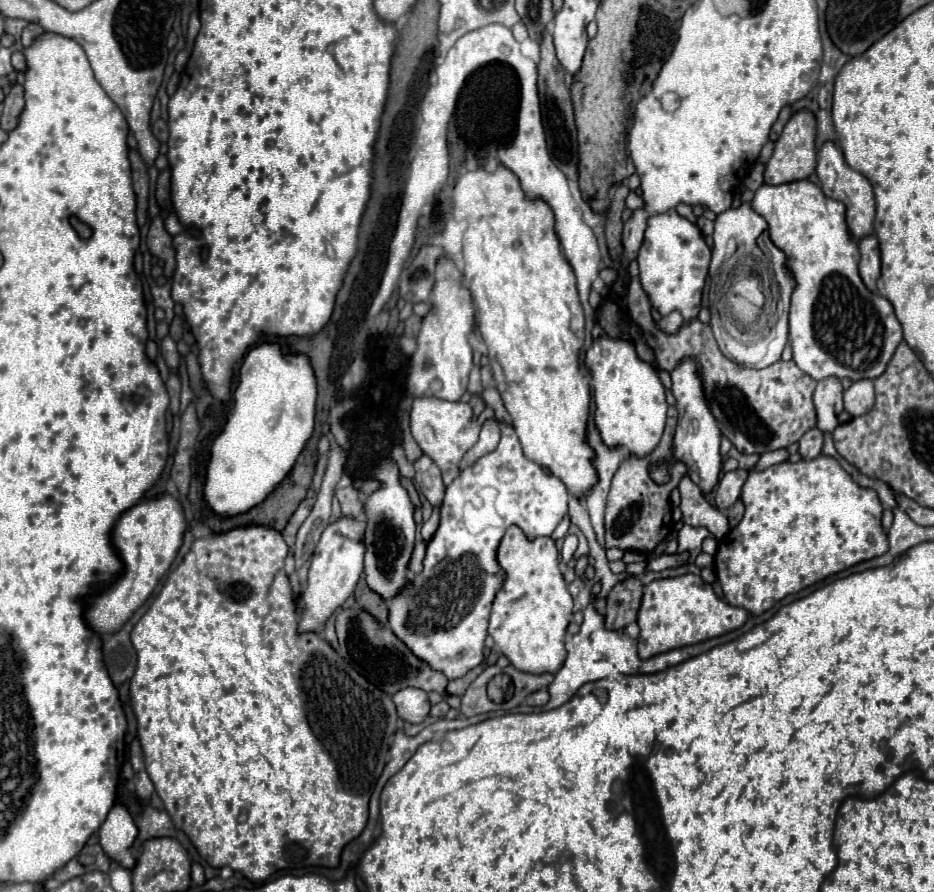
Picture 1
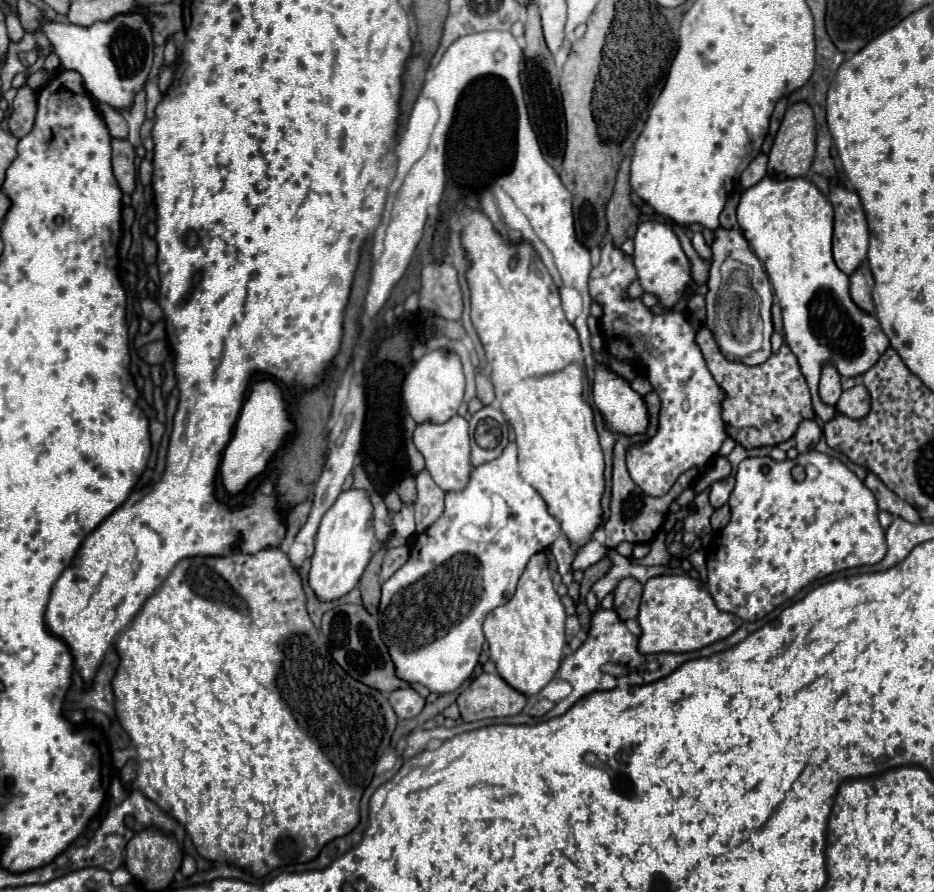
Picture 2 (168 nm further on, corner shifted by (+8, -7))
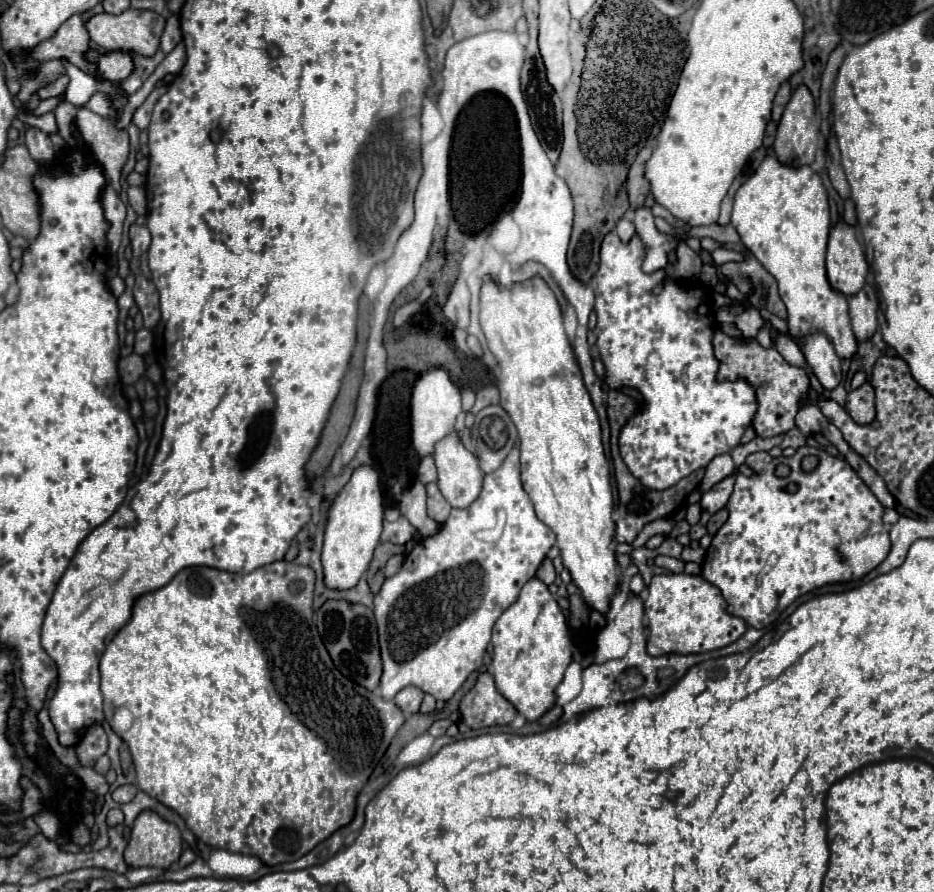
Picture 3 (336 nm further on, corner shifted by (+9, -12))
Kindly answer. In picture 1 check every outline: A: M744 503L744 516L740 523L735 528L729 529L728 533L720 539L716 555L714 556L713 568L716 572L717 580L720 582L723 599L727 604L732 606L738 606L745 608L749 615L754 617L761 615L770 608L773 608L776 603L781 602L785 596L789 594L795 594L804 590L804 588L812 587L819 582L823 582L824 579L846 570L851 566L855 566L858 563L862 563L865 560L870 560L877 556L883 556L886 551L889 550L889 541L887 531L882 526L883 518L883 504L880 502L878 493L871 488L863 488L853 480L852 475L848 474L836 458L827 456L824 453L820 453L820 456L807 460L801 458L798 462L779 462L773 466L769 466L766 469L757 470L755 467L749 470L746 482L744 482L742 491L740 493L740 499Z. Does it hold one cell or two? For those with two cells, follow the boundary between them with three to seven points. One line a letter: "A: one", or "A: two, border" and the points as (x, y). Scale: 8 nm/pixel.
A: one

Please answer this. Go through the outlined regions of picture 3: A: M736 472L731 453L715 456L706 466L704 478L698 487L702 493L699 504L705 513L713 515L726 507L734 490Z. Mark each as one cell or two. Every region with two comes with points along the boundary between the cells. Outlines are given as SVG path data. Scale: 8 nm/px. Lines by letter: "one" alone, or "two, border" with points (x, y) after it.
A: two, border (735, 473), (730, 473), (702, 493)

